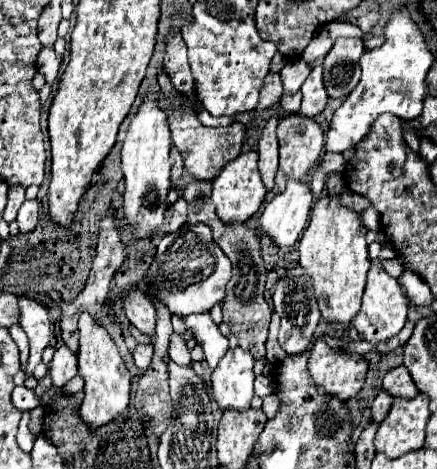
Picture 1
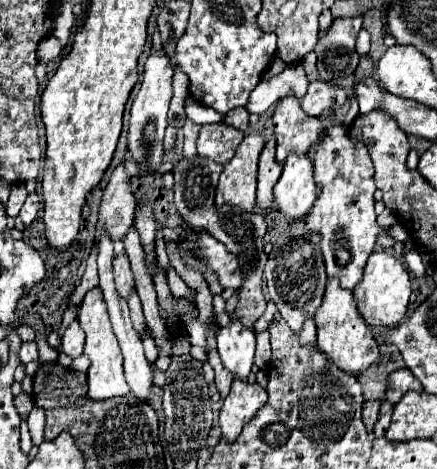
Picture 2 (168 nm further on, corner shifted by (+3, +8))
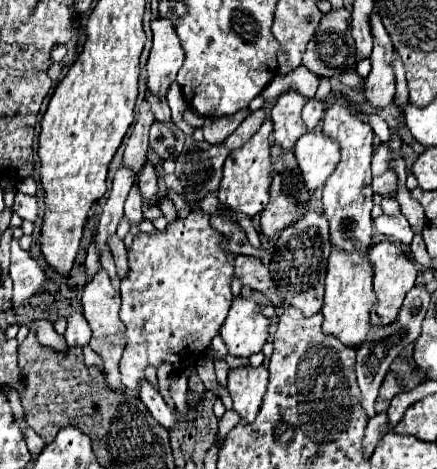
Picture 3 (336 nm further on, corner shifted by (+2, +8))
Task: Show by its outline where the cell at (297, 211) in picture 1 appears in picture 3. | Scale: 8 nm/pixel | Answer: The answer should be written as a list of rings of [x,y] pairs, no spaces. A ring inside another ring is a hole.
[[[311,130],[305,136],[301,136],[293,148],[301,180],[305,184],[305,190],[313,194],[315,190],[323,188],[327,178],[331,176],[333,168],[339,160],[339,148],[333,140],[323,136],[323,132]]]

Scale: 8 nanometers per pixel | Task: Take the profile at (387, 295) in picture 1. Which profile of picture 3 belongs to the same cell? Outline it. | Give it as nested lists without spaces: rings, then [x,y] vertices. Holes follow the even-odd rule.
[[[393,242],[375,244],[369,250],[369,262],[373,266],[373,288],[375,288],[375,296],[377,296],[377,304],[371,310],[371,324],[387,326],[393,320],[397,320],[405,294],[415,286],[417,270],[415,270],[415,264],[403,252],[403,248],[399,244],[393,244]]]

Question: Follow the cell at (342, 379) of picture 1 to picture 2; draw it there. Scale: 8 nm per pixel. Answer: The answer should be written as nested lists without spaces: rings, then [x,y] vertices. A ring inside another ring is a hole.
[[[328,280],[320,312],[316,312],[314,320],[318,328],[318,348],[344,372],[360,376],[378,358],[378,342],[374,340],[366,320],[360,316],[352,290],[340,288],[338,280]]]

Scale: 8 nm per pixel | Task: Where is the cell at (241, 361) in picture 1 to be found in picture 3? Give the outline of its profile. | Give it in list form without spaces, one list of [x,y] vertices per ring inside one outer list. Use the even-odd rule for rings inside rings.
[[[237,296],[225,324],[221,326],[221,338],[231,356],[249,358],[251,354],[261,352],[267,342],[267,326],[269,318],[259,312],[259,306],[253,300]]]

